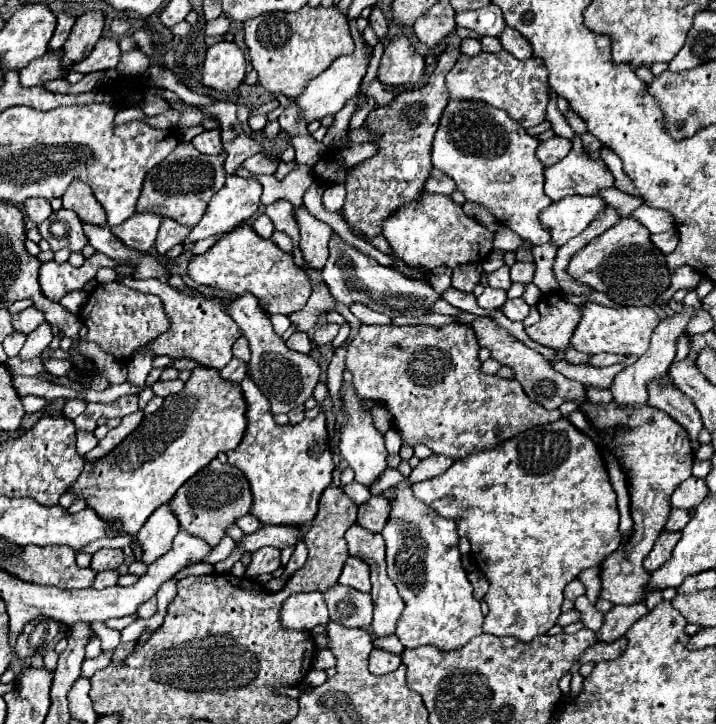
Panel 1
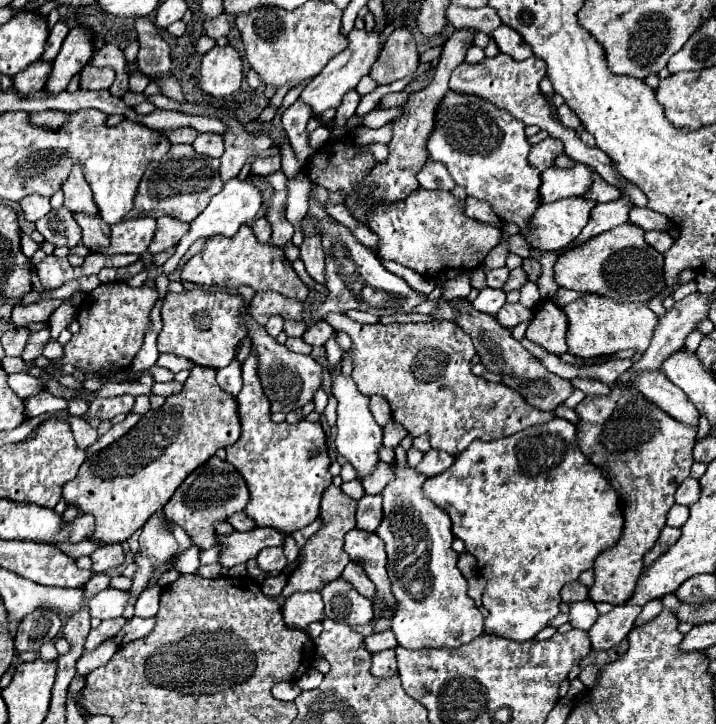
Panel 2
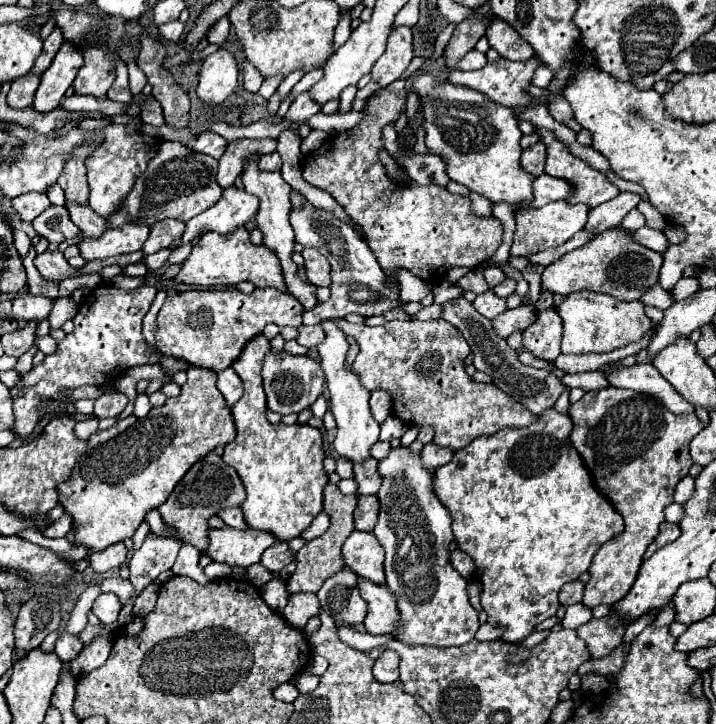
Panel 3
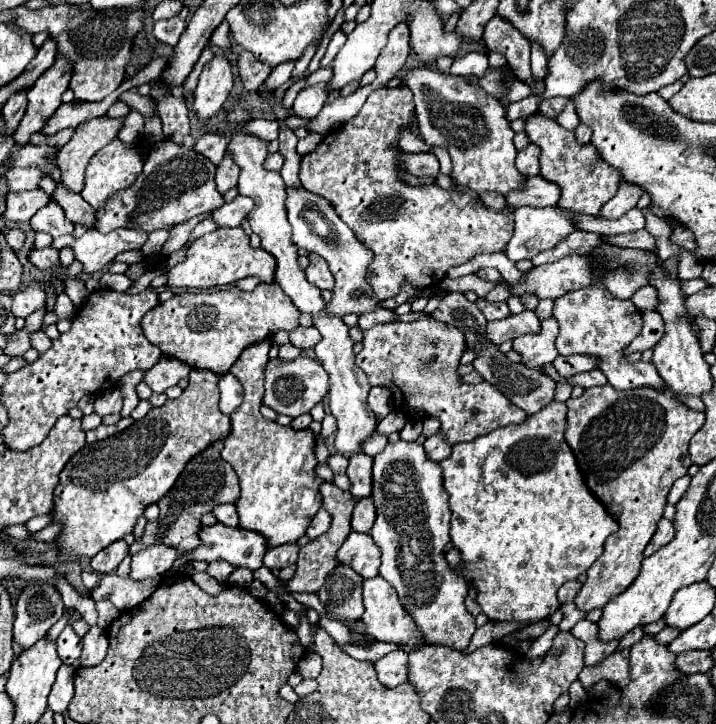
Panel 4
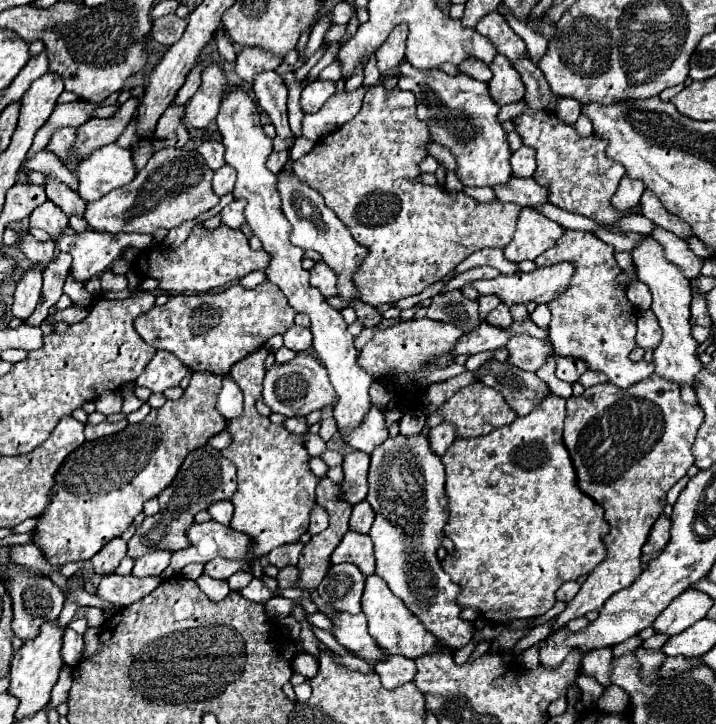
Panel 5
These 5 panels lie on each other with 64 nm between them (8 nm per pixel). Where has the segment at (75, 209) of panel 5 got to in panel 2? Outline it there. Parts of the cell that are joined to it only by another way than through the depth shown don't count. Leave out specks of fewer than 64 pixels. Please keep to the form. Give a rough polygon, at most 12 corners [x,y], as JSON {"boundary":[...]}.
{"boundary":[[74,214],[86,248],[106,248],[110,226],[100,216]]}

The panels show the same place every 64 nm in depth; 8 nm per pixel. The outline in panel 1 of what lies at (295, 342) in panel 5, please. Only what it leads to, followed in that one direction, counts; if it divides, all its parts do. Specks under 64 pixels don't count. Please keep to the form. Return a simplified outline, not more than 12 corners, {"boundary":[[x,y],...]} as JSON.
{"boundary":[[322,324],[314,330],[312,342],[330,344],[340,326]]}

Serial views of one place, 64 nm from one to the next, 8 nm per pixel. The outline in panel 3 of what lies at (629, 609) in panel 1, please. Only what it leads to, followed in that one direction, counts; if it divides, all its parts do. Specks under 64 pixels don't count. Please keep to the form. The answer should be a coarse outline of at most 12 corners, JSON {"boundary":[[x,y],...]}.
{"boundary":[[616,616],[588,620],[576,634],[590,658],[622,644],[626,624]]}

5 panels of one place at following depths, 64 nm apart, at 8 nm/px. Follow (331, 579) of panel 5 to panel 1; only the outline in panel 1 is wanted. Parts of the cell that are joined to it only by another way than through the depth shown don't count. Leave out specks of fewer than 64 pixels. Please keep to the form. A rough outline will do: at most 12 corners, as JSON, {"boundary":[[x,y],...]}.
{"boundary":[[334,584],[324,592],[330,620],[372,624],[370,594]]}

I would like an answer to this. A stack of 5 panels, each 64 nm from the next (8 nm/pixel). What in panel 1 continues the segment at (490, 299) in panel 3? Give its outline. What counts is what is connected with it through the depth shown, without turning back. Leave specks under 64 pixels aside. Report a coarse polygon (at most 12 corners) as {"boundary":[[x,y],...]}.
{"boundary":[[486,286],[476,302],[484,310],[500,310],[506,292]]}

